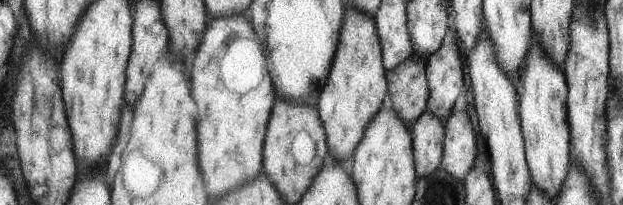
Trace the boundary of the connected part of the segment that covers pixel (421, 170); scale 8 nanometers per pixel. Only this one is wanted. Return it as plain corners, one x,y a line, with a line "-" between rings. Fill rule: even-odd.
426,111
409,126
416,177
426,177
439,168
442,157
444,126

